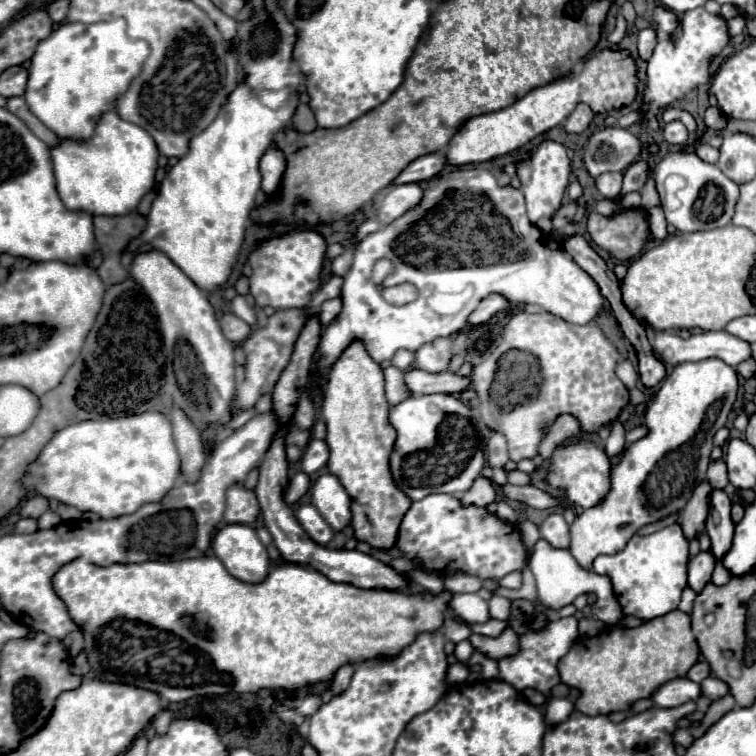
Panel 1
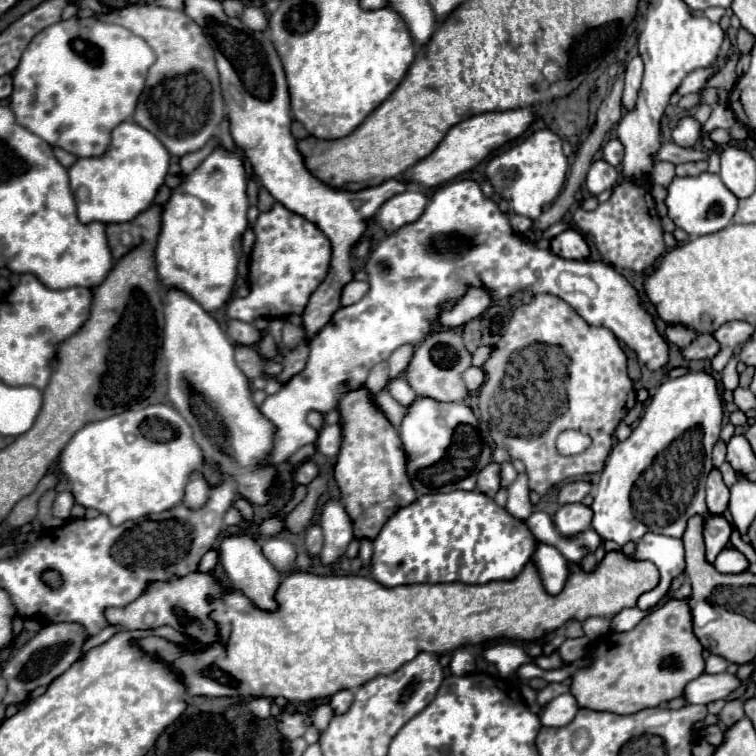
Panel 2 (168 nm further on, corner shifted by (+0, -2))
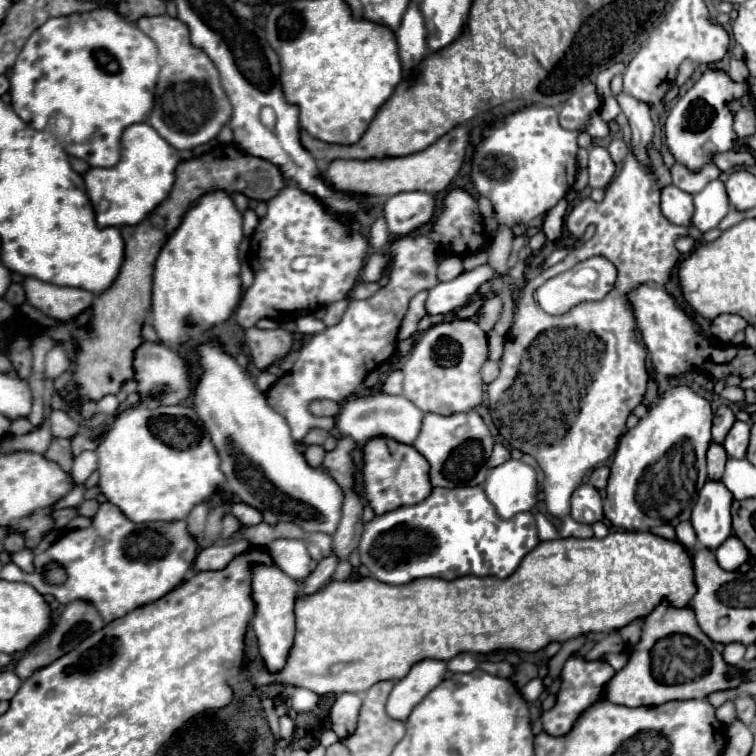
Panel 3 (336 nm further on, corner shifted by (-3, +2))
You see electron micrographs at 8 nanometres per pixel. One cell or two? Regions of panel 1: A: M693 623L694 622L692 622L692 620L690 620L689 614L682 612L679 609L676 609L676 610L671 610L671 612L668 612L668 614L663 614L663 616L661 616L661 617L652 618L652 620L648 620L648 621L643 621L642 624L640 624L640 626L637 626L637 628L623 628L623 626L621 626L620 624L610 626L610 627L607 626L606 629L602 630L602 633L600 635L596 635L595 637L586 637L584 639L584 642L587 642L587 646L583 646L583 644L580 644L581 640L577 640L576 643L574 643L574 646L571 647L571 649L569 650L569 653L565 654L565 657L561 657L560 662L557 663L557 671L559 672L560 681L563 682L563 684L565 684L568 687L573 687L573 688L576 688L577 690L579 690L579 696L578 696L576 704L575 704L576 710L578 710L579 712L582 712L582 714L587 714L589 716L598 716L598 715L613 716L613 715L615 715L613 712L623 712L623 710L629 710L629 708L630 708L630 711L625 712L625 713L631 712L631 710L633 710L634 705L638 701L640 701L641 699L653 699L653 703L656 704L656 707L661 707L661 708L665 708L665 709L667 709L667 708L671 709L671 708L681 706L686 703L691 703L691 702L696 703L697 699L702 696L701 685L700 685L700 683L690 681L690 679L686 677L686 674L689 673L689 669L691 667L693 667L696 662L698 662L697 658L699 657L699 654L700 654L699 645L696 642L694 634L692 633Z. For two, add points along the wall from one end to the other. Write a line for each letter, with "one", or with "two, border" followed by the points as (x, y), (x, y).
A: two, border (685, 677), (675, 677), (663, 683), (652, 694), (652, 698)

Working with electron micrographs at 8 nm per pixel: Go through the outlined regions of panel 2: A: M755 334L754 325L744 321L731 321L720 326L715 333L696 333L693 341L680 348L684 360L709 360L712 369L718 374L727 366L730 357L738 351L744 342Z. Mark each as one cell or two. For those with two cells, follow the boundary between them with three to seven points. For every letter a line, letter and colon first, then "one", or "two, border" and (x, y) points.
A: two, border (713, 333), (712, 335), (718, 342), (720, 350), (709, 360)

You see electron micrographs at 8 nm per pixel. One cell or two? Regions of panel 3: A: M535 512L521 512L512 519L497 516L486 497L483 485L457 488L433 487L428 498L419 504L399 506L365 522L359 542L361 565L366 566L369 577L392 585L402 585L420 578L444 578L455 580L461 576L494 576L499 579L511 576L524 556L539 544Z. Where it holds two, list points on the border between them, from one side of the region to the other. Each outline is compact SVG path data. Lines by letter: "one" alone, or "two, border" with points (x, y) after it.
A: one

